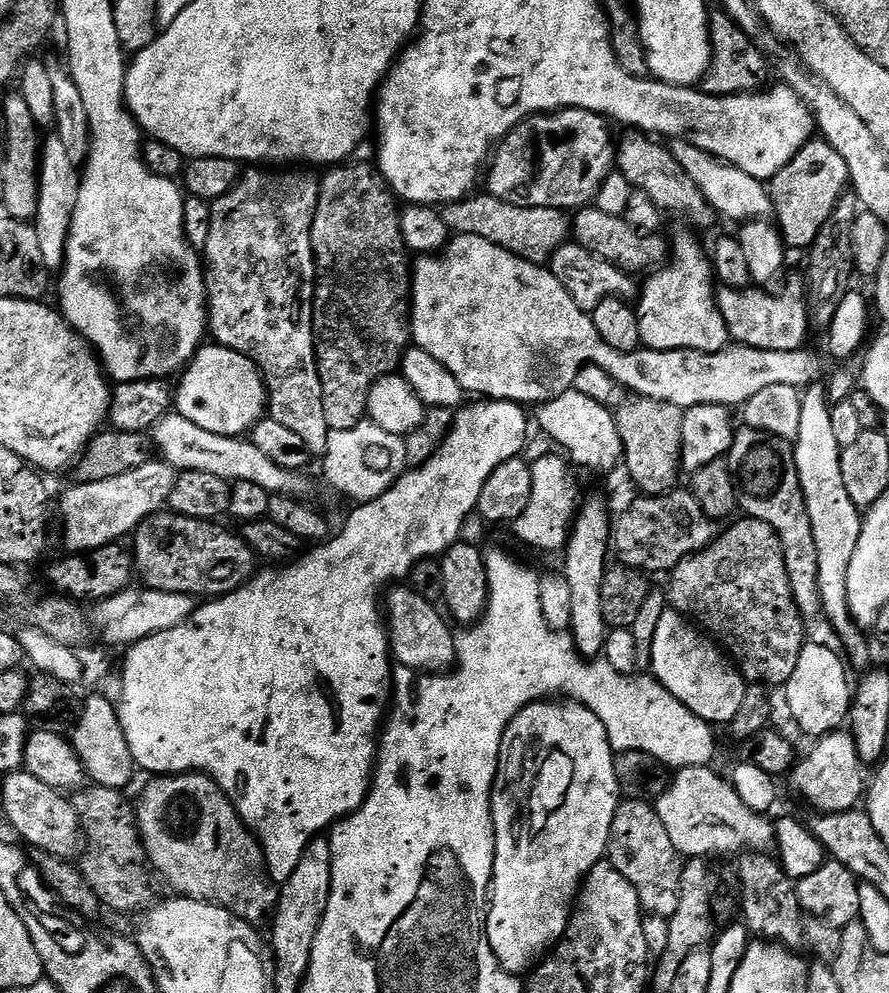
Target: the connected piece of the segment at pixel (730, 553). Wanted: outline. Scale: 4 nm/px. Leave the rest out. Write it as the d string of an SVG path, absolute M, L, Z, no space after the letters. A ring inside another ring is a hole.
M740 518L732 523L727 525L729 528L725 532L723 529L717 535L708 548L678 562L678 566L670 573L672 581L666 587L666 596L675 611L695 622L709 637L718 641L719 647L731 657L748 684L784 686L790 674L794 674L798 666L798 654L802 654L806 643L806 618L798 610L794 594L791 593L784 548L776 531L766 526L766 522Z

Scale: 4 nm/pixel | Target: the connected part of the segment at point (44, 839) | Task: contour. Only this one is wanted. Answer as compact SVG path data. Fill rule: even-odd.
M26 770L7 773L3 780L4 810L13 830L21 836L19 839L25 845L33 844L33 849L56 856L59 860L75 861L81 855L86 837L73 801L67 795L46 786L46 782L34 778L34 774Z

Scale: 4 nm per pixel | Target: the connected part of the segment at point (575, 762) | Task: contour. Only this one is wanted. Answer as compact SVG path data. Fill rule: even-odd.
M537 702L527 704L506 726L506 734L502 738L500 747L500 761L496 771L496 781L492 787L492 817L494 818L494 834L496 835L496 857L492 871L492 887L490 889L490 903L488 906L488 937L490 946L498 958L498 962L507 972L513 974L527 973L547 953L560 943L564 931L568 928L568 920L572 916L572 909L576 898L580 894L580 885L594 870L594 866L605 859L608 843L612 837L612 823L616 809L622 803L622 793L616 777L616 756L608 735L606 726L598 718L598 714L591 712L586 706L575 702Z

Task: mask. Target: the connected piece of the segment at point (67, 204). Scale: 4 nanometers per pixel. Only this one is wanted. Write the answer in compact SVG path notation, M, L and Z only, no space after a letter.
M56 134L49 136L49 140L47 137L42 144L41 163L43 167L41 167L40 170L40 197L38 198L38 210L36 211L34 227L38 234L38 243L40 243L42 249L42 258L46 261L49 273L56 274L64 267L64 257L68 246L68 231L72 225L72 215L76 209L76 203L78 202L81 173L78 171L78 167L75 166L73 162L70 162L69 155L66 154L66 149L62 146L62 142L59 140L58 136Z

